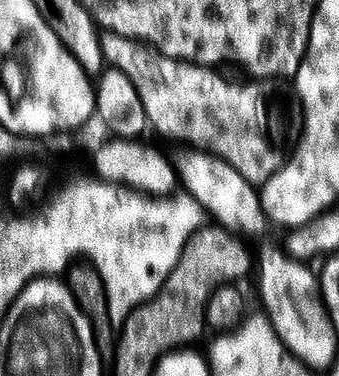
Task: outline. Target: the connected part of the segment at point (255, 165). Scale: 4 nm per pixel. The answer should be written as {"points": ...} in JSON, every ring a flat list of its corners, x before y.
{"points":[[102,31,100,37,106,65,127,74,135,90,139,90,152,131,227,162,254,186,264,186,279,171,283,155,273,137,269,96,261,89,264,87,260,83,228,84,223,77,213,73,216,71,212,67,172,60,114,32]]}

